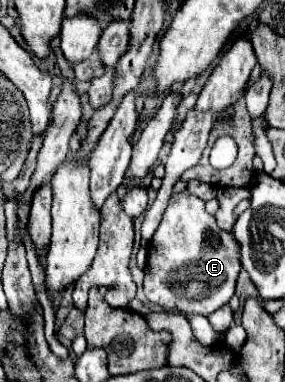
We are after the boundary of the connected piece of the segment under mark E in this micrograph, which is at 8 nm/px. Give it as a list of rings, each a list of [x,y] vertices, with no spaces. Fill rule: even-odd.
[[[184,190],[172,196],[172,202],[168,204],[168,212],[164,214],[160,226],[156,228],[156,234],[152,242],[148,244],[148,262],[144,268],[144,294],[150,304],[160,306],[162,310],[178,310],[178,312],[194,312],[208,316],[214,310],[228,304],[228,300],[234,296],[234,286],[238,272],[242,270],[240,264],[240,244],[234,238],[232,232],[226,232],[218,228],[216,218],[204,210],[204,200],[194,196],[192,192]],[[190,282],[196,282],[198,296],[188,296],[186,288]]]

